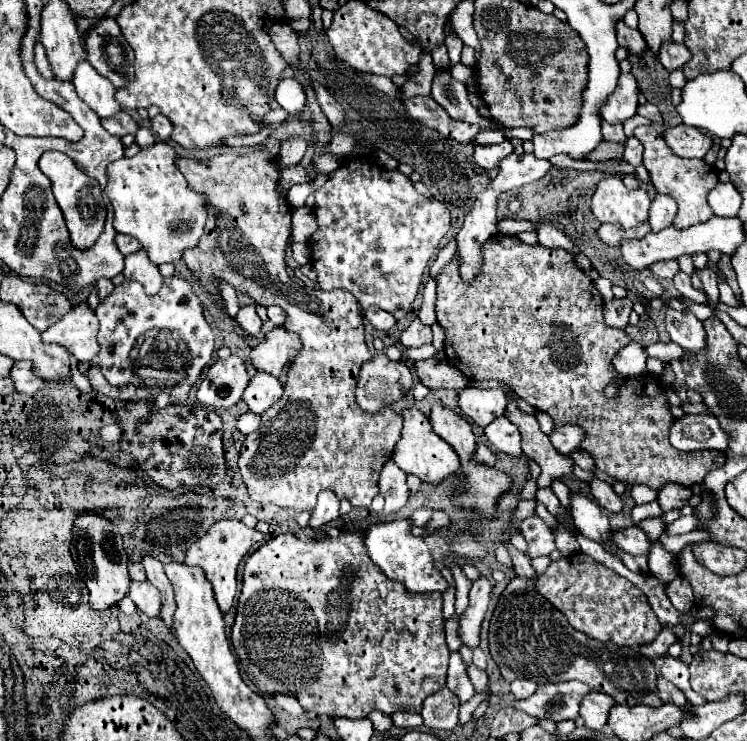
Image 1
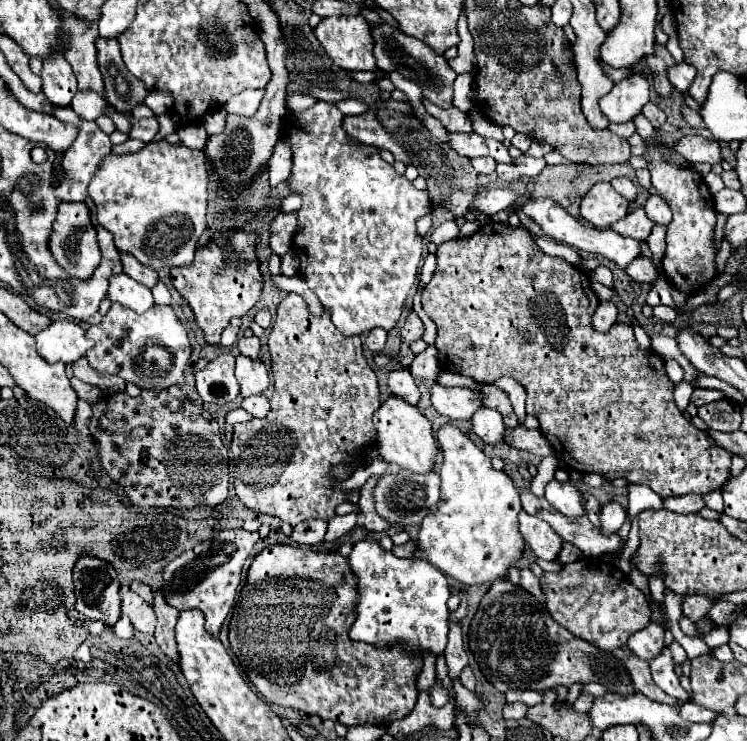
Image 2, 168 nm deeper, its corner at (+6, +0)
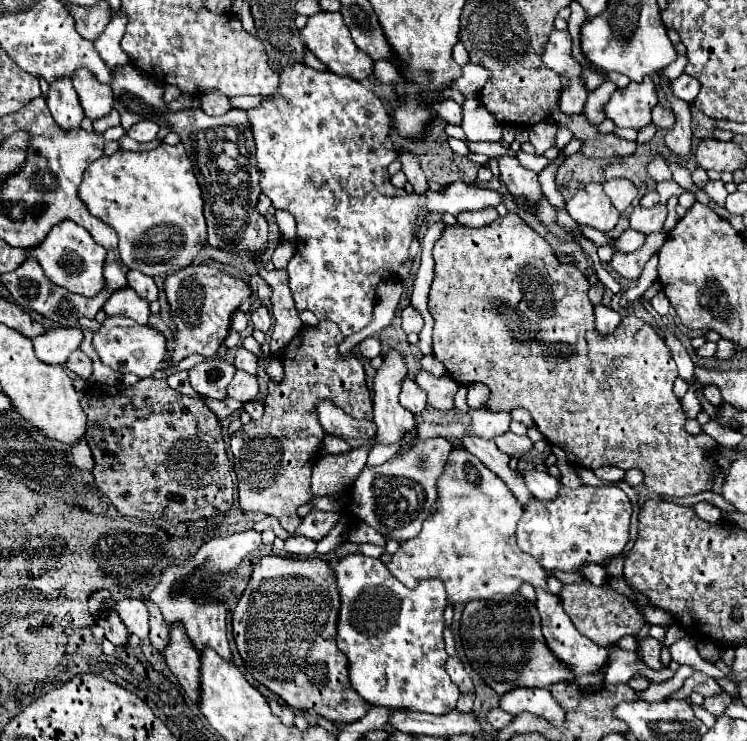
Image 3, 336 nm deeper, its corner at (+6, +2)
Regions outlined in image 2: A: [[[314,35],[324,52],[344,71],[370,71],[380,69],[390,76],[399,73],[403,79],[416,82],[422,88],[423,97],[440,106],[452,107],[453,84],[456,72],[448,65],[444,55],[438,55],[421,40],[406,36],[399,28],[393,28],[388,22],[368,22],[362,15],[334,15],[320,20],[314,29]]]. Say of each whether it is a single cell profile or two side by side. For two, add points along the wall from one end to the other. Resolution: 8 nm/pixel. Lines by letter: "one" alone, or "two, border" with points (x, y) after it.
A: two, border (369, 22), (369, 32), (372, 41), (371, 52), (378, 68)

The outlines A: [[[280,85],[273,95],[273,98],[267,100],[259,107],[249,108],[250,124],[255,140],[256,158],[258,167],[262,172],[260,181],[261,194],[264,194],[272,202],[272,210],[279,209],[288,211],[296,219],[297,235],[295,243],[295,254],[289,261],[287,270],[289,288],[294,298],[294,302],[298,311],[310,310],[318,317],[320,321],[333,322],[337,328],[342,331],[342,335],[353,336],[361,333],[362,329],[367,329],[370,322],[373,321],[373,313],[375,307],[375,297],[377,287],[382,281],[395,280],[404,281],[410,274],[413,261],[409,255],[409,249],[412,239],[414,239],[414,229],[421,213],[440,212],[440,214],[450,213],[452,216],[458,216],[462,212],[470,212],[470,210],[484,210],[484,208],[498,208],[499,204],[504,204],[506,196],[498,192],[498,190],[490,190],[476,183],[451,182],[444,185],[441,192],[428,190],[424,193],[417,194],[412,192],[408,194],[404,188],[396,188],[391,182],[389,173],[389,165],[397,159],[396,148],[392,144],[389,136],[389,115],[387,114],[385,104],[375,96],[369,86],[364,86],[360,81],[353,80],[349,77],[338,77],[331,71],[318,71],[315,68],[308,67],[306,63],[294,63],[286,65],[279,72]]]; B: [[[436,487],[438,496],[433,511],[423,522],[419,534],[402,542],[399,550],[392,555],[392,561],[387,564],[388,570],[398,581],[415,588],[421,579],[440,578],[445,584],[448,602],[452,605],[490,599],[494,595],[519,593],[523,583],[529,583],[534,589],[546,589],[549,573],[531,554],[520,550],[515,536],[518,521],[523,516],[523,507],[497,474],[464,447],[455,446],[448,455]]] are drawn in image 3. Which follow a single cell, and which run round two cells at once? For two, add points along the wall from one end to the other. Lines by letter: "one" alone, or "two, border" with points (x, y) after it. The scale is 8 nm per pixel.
A: one
B: one

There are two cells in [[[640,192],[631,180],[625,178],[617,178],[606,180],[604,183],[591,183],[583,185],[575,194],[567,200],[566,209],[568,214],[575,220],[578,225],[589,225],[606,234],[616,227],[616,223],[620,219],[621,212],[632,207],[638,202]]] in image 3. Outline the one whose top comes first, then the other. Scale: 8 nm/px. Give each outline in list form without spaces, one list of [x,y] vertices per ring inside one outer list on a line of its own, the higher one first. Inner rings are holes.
[[[617,178],[613,180],[606,180],[603,183],[605,194],[608,195],[612,205],[621,212],[632,207],[633,204],[638,202],[640,192],[637,190],[636,185],[631,180],[625,178]]]
[[[603,183],[580,187],[567,200],[565,210],[578,225],[589,225],[606,234],[616,227],[621,214],[605,194]]]

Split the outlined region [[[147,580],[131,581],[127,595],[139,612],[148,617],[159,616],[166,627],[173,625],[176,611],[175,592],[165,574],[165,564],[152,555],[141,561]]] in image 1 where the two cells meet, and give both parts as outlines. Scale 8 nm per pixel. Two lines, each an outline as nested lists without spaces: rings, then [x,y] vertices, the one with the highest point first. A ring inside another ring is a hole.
[[[146,555],[141,561],[145,569],[147,579],[156,586],[161,595],[162,609],[159,617],[166,627],[173,625],[174,611],[176,611],[175,592],[170,579],[165,574],[165,564],[152,555]]]
[[[150,580],[131,581],[127,595],[136,604],[139,612],[148,617],[160,615],[162,609],[161,595]]]

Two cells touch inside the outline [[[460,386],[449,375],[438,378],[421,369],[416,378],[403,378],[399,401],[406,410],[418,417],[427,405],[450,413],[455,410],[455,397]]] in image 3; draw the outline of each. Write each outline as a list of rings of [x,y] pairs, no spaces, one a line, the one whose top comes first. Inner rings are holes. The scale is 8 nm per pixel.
[[[421,369],[418,376],[413,379],[422,390],[425,390],[427,405],[443,413],[455,410],[455,397],[461,385],[455,382],[454,378],[449,375],[438,378],[429,371]]]
[[[406,377],[403,378],[399,401],[406,410],[419,417],[427,407],[427,394],[414,382],[414,379]]]

